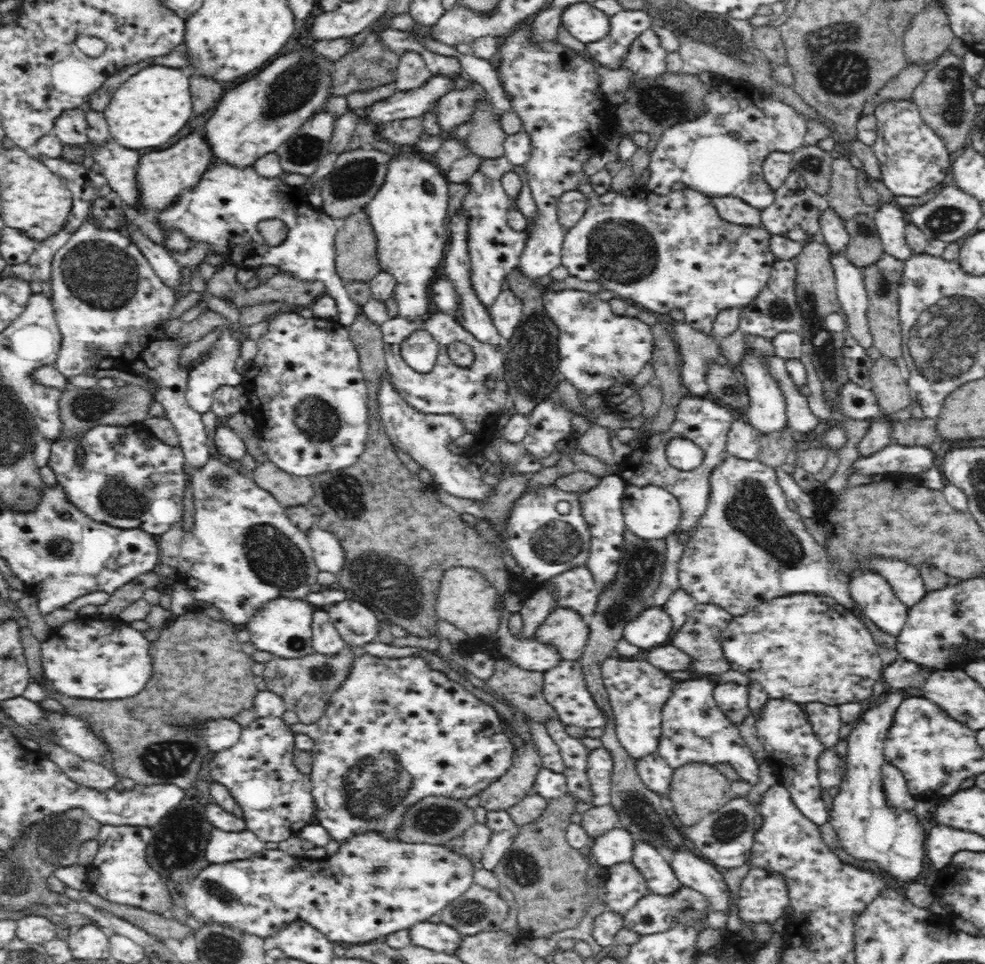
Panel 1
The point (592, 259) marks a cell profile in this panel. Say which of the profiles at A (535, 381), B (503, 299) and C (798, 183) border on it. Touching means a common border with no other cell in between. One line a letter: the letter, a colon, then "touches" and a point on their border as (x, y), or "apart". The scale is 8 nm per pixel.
A: touches (587, 280)
B: apart
C: touches (767, 228)

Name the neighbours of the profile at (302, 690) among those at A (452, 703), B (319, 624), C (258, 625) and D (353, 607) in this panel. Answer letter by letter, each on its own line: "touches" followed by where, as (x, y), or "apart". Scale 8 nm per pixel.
A: touches (332, 693)
B: touches (330, 654)
C: touches (293, 658)
D: touches (353, 648)

